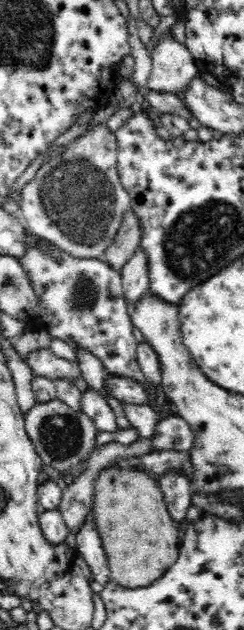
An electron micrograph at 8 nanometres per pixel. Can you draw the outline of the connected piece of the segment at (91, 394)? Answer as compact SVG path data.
M83 387L83 394L81 396L81 409L92 418L98 433L102 433L102 431L110 431L110 433L118 431L120 427L115 420L114 410L110 408L110 404L108 404L103 393Z

